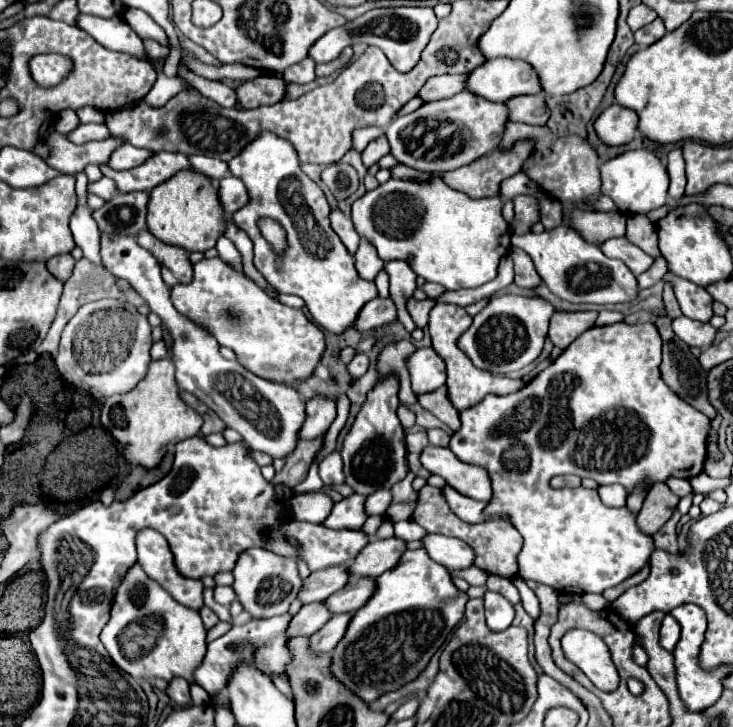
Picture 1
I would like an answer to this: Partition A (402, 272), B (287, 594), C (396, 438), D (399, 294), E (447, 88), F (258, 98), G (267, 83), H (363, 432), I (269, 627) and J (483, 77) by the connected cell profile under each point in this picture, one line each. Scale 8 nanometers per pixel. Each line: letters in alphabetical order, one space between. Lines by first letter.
A D
B
C H
E
F G
I
J

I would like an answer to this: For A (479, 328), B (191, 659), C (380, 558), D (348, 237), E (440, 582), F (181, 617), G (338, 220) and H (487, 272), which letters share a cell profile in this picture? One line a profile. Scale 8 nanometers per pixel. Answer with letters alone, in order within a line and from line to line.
A
B F
C
D G
E
H

